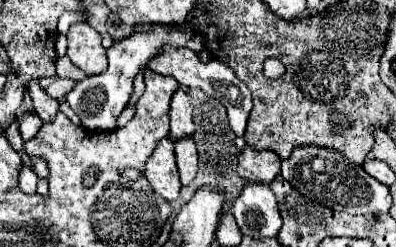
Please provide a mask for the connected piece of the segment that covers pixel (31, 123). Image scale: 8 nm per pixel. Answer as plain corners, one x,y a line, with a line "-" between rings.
23,113
23,115
19,115
19,117
23,117
21,123
19,123
19,133
21,133
23,141
33,139
33,137
37,135
39,127
41,127
41,119
39,119
37,115
29,115
29,113

